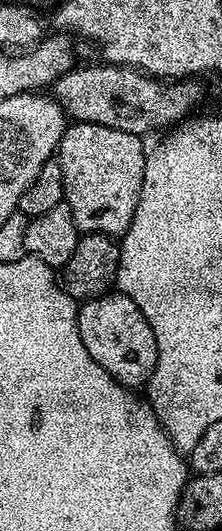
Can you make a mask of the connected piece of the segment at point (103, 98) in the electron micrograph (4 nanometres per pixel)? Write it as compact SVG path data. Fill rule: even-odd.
M77 66L52 84L51 94L69 120L106 125L110 129L122 129L122 133L144 137L147 131L171 128L187 120L187 115L200 103L200 95L191 87L191 82L165 81L132 67L99 66Z

